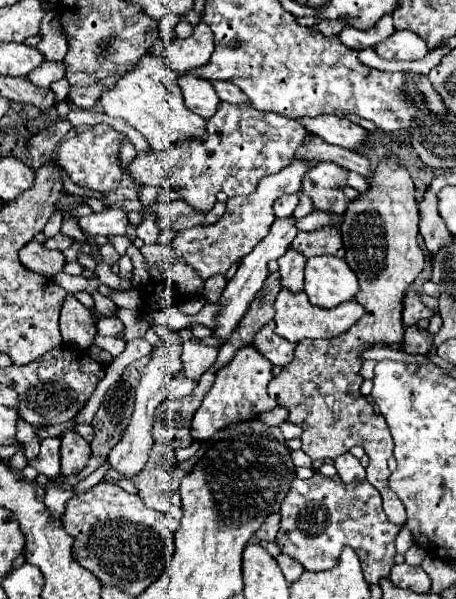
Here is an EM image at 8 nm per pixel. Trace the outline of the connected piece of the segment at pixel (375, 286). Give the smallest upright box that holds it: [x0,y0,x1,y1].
[269,156,425,526]

